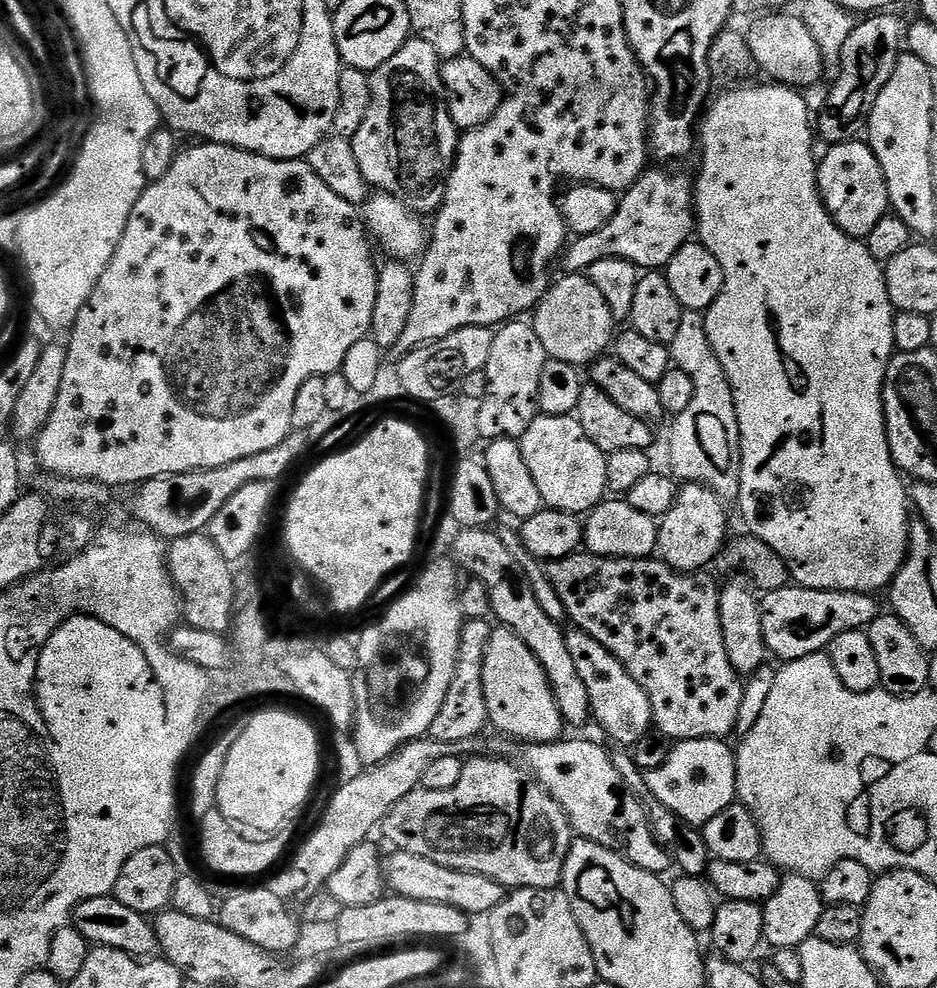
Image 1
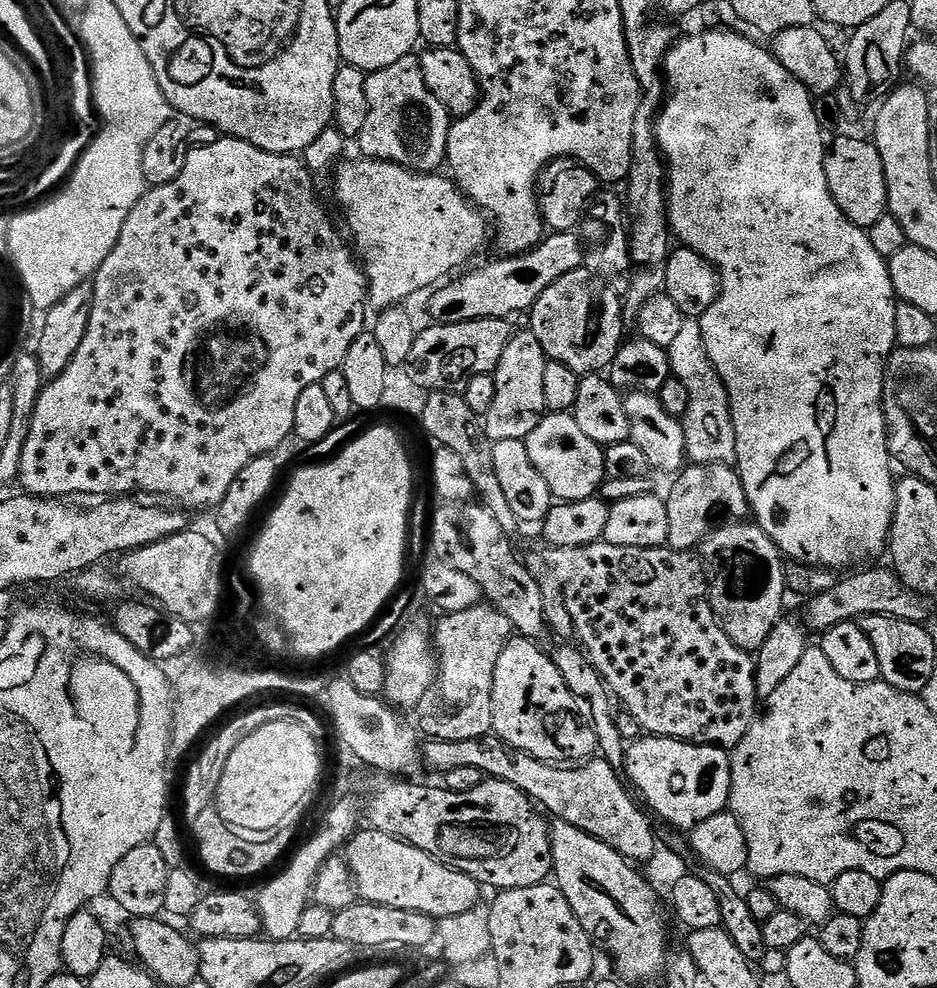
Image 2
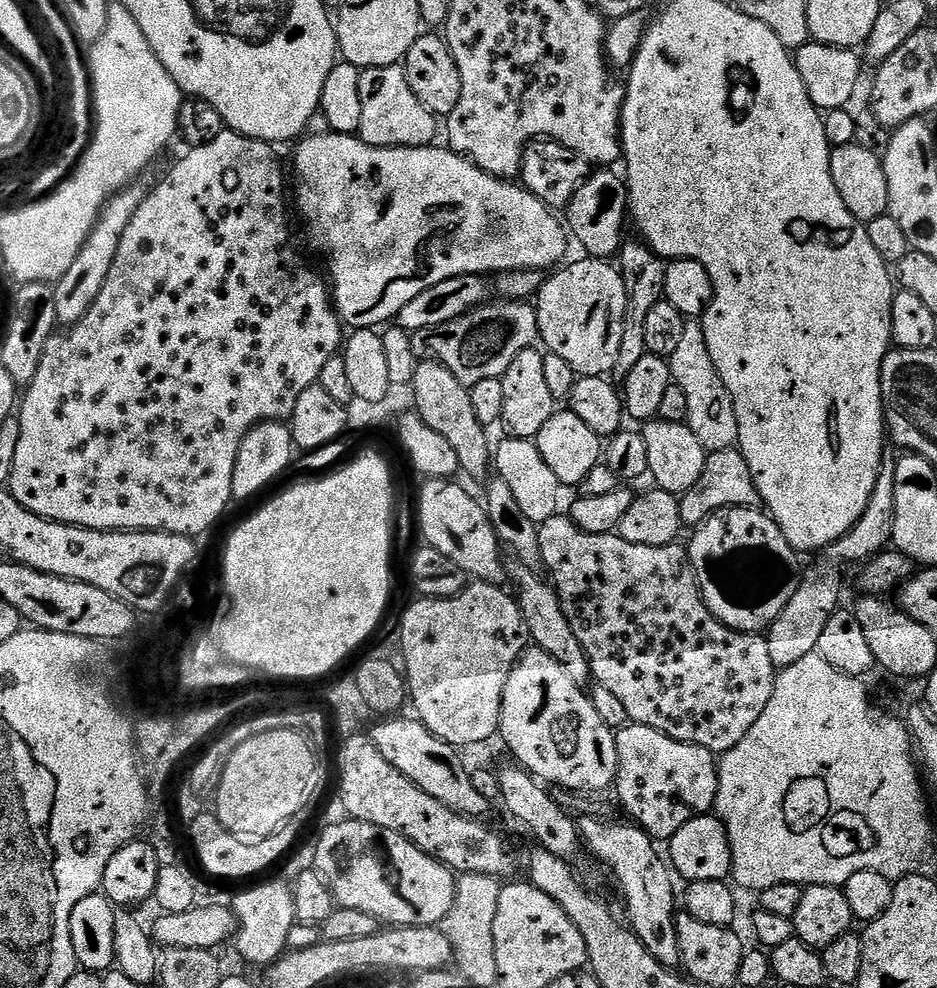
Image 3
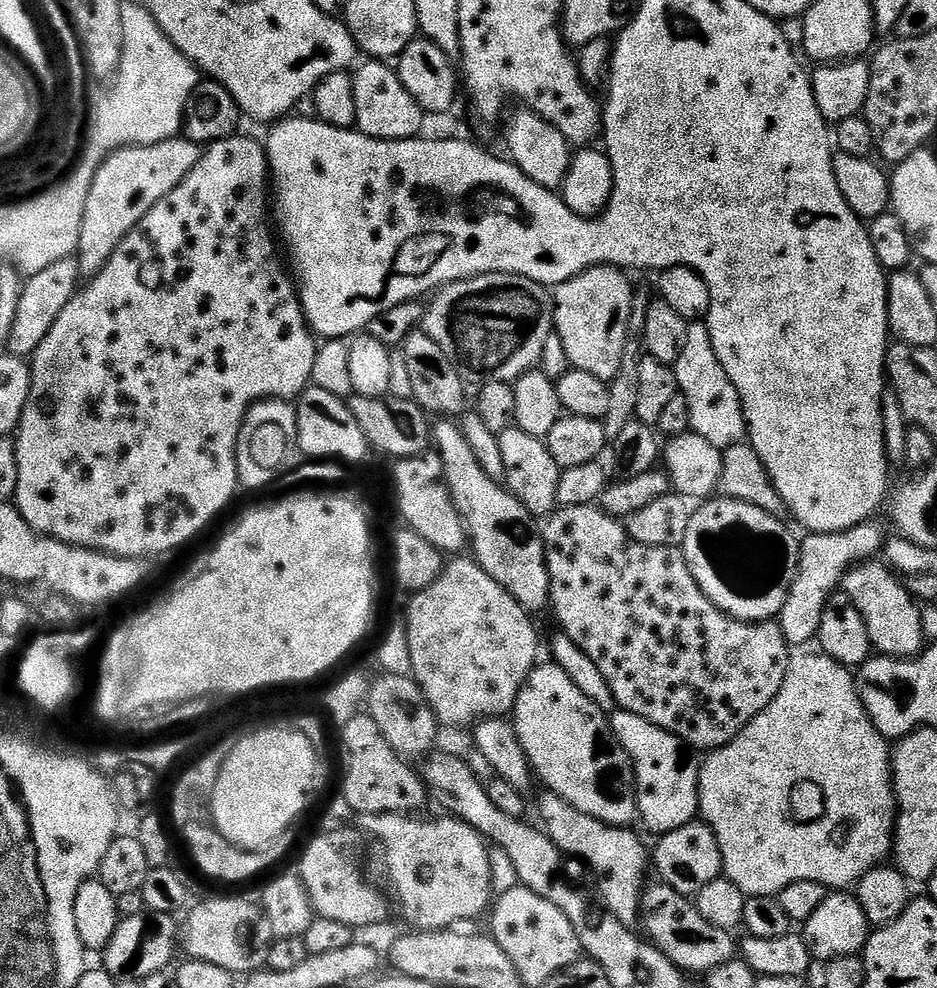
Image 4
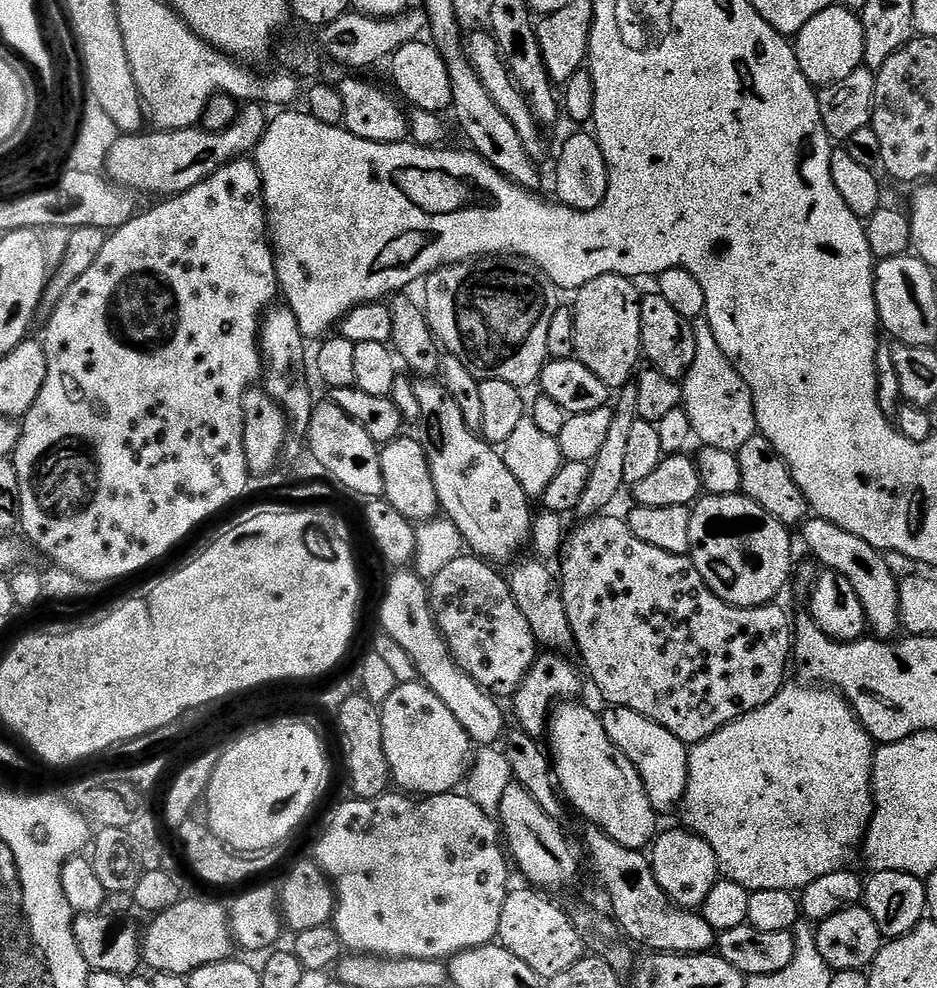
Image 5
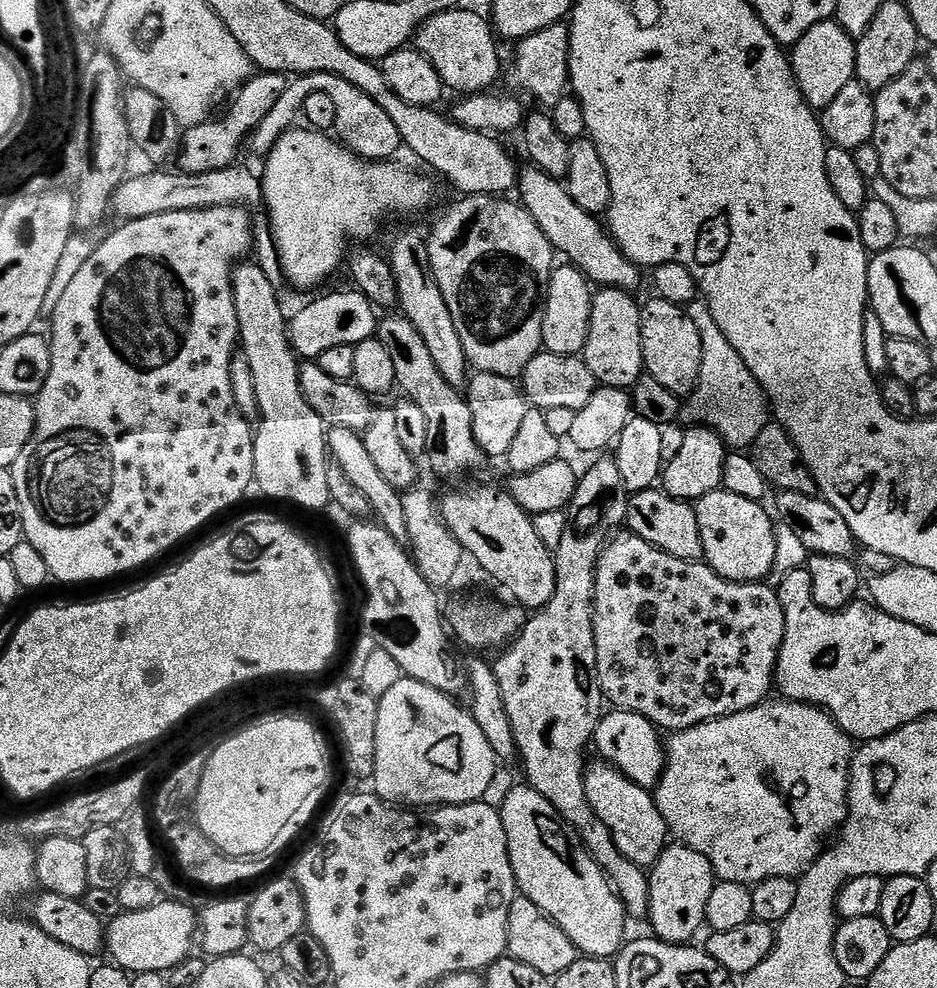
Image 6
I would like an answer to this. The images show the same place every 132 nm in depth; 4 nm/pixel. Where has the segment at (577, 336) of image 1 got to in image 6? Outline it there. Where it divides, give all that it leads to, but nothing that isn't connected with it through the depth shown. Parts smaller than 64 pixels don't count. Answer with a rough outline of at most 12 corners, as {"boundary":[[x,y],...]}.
{"boundary":[[620,288],[593,295],[582,359],[597,385],[645,375],[641,305]]}

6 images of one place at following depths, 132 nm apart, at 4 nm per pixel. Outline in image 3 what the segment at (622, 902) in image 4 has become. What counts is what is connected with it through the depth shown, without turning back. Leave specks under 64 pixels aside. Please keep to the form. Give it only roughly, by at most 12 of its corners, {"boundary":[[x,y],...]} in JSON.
{"boundary":[[579,817],[586,852],[620,887],[626,923],[665,968],[681,963],[678,888],[635,823]]}

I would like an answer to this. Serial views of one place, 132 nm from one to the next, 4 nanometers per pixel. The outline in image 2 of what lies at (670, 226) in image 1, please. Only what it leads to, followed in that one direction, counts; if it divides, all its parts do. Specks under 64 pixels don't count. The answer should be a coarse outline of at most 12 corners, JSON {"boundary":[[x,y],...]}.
{"boundary":[[575,231],[441,283],[437,324],[508,320],[582,267]]}

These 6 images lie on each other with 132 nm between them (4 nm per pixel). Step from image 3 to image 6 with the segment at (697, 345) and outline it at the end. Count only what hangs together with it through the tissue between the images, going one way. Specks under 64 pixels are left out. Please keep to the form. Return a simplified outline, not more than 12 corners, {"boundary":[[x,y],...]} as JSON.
{"boundary":[[708,301],[687,314],[702,374],[682,412],[732,450],[770,423],[763,386],[718,330]]}

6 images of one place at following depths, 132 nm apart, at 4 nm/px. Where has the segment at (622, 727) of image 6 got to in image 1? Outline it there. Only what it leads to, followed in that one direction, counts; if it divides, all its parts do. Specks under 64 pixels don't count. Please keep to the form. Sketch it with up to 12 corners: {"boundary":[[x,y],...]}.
{"boundary":[[723,739],[679,741],[647,773],[658,802],[695,826],[737,803]]}

